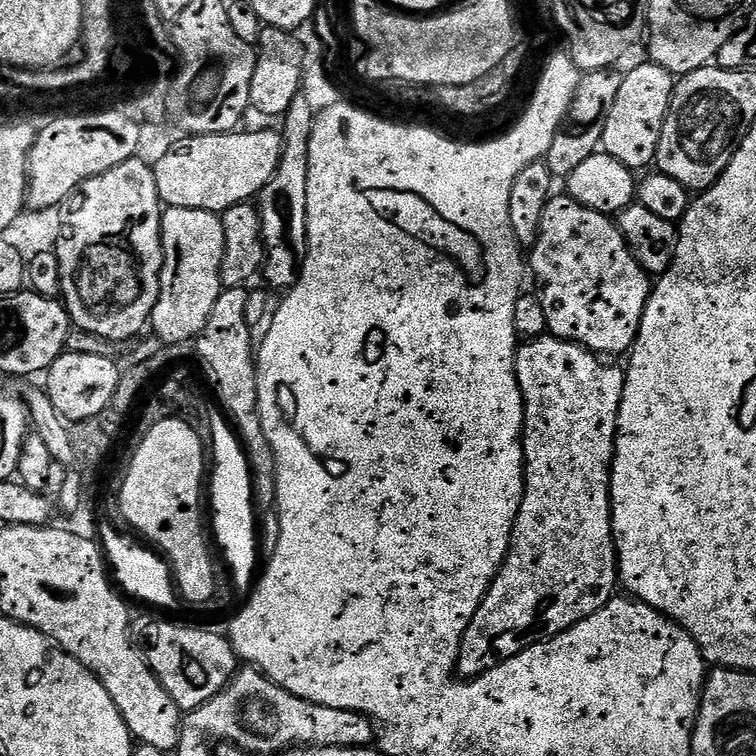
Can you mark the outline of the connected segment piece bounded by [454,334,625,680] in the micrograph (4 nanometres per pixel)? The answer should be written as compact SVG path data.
M551 334L521 343L516 350L516 377L518 386L524 395L524 497L518 510L518 518L514 522L514 530L510 538L510 546L506 558L500 567L500 573L484 595L484 601L474 614L470 626L460 643L460 653L454 665L457 677L475 680L504 664L510 658L522 654L531 644L539 644L552 636L570 630L578 622L590 618L598 610L602 610L618 592L618 565L616 563L616 543L612 533L612 456L616 453L616 427L618 426L618 410L624 393L623 367L615 368L615 363L605 362L597 353L575 344L573 340L563 340Z

